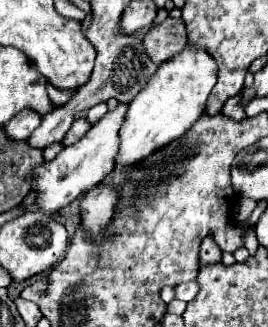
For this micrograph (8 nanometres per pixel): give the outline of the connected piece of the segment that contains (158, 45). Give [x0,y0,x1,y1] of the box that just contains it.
[142,17,188,65]

